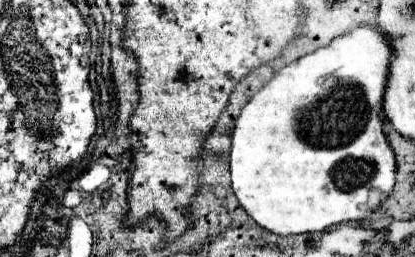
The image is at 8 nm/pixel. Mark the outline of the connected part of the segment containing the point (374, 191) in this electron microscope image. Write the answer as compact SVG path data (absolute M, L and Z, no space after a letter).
M363 26L355 28L339 38L335 38L329 46L319 48L297 62L281 68L241 110L239 118L235 120L235 128L231 134L231 182L233 192L239 200L239 204L245 208L245 212L265 230L277 234L277 236L291 236L291 234L307 234L307 232L323 232L329 226L349 222L349 220L363 220L367 218L377 206L389 196L395 184L395 154L387 142L387 136L383 132L381 122L381 108L383 108L383 94L387 86L387 68L389 68L389 56L391 48L385 42L385 36L381 34L379 26Z

